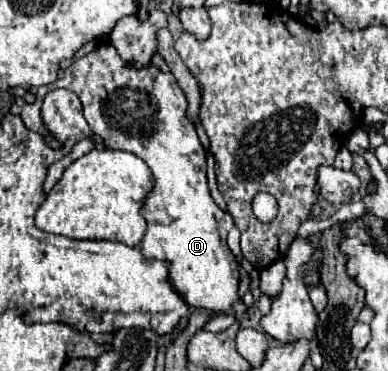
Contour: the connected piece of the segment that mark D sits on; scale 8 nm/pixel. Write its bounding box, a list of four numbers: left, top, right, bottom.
[22,43,238,311]

